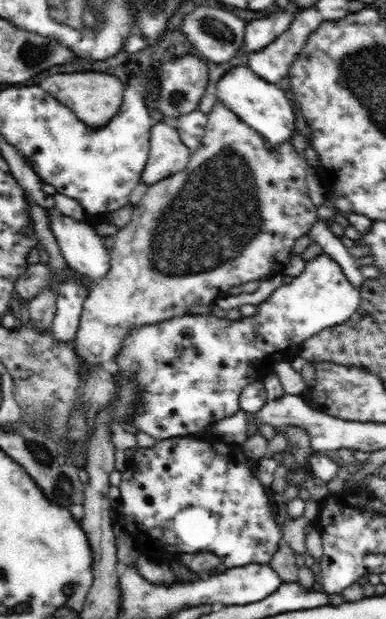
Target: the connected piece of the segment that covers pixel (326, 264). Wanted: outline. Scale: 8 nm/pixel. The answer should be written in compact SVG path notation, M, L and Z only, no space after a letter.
M320 253L315 256L309 262L306 261L306 267L302 270L300 276L291 278L288 282L284 283L282 286L277 288L272 292L272 294L264 301L257 305L256 314L249 317L241 317L237 320L231 320L227 318L219 318L216 315L194 315L186 314L184 316L177 316L171 318L170 320L165 320L160 324L147 324L143 327L135 328L130 331L130 336L124 337L124 342L120 346L120 350L114 356L114 367L113 369L119 371L121 376L125 380L135 380L137 382L137 396L141 398L141 411L136 411L128 417L125 422L130 425L134 425L138 431L145 432L155 438L157 441L172 438L175 436L186 436L197 433L202 433L203 429L214 422L220 422L222 418L228 418L232 414L239 412L240 403L240 393L243 391L244 387L254 381L262 381L263 375L267 374L269 371L273 371L275 366L280 362L285 361L290 363L292 357L299 355L299 347L312 335L319 334L321 330L326 328L332 328L336 324L342 324L346 322L354 312L356 312L361 300L361 294L359 288L353 286L349 281L347 276L344 275L341 265L336 262L334 257L330 257L328 253Z

